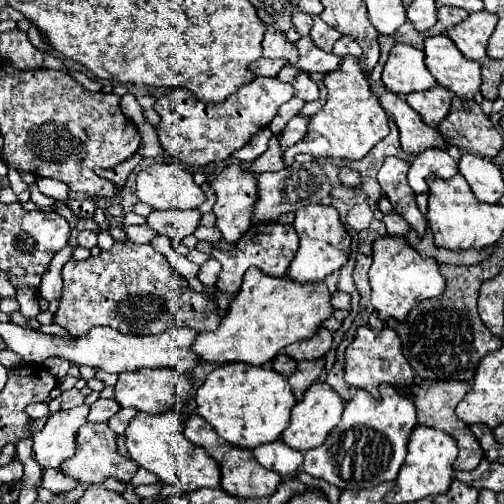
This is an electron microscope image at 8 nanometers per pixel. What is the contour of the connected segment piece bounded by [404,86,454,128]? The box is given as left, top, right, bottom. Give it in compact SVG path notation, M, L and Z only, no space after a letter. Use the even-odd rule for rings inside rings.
M442 86L430 88L426 92L414 92L414 94L404 96L404 100L432 128L438 128L438 124L446 118L446 114L450 112L452 98L454 98L454 92L450 92L448 88L442 88Z

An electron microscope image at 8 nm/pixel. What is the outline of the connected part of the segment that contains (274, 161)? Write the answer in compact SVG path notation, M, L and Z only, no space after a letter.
M274 134L270 138L268 150L252 164L248 164L248 170L252 170L252 174L264 174L264 172L278 172L282 168L284 168L284 160L282 160L282 148L280 148L280 134Z

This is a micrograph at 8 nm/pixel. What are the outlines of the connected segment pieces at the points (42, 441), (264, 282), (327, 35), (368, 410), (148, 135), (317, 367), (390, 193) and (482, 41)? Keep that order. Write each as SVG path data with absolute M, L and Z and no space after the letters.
M82 404L48 416L44 428L32 436L34 458L42 468L60 468L64 460L74 456L76 434L86 424L88 412L90 406Z
M250 268L244 276L242 290L230 302L230 310L218 330L198 334L192 348L206 362L246 362L262 366L284 346L312 338L322 322L334 312L330 298L332 292L326 288L324 280L298 284L288 276L274 278L264 274L260 268Z
M314 16L314 26L312 26L312 30L310 30L310 36L312 36L314 44L316 44L320 50L324 50L324 52L332 52L334 42L336 42L338 38L342 38L342 34L340 34L338 30L330 28L328 24L324 24L318 16Z
M388 384L380 386L380 400L366 390L358 390L356 396L346 402L342 420L332 430L332 436L328 436L320 448L304 452L304 472L326 480L340 490L366 490L396 480L406 458L410 432L416 426L418 420L412 400L402 396L396 388Z
M140 124L138 126L140 130L140 136L142 136L142 144L138 148L138 154L140 156L160 156L162 154L162 148L160 148L160 142L158 142L158 134L156 134L156 128L152 124Z
M324 358L298 362L298 370L288 378L290 388L292 388L294 396L296 396L296 400L300 400L300 398L304 396L304 390L306 390L310 384L314 384L314 382L320 380L320 374L322 374L322 370L324 370L324 364L326 364Z
M390 156L378 172L378 182L386 192L386 198L390 200L394 212L398 212L416 230L418 236L424 236L426 218L420 214L416 206L414 192L406 180L406 172L408 172L408 162L396 160L394 156Z
M476 12L470 14L464 22L458 26L452 26L446 36L454 40L458 50L468 58L468 60L482 60L486 56L486 46L488 38L492 36L494 28L498 24L498 18L490 12Z

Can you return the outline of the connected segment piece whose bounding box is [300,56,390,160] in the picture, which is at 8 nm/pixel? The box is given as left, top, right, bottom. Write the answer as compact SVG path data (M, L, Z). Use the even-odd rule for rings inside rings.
M344 56L338 70L324 76L324 84L328 88L328 100L324 108L312 116L304 144L304 152L314 158L346 158L360 160L364 158L384 136L388 136L388 116L380 106L378 98L372 96L372 88L368 78L364 76L358 58Z

